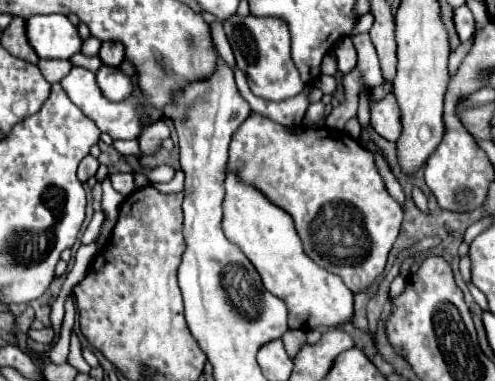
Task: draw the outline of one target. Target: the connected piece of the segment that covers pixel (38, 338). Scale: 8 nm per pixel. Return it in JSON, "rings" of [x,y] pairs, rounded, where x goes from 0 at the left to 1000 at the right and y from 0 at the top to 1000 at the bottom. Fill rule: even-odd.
{"rings":[[[91,858],[91,864],[83,864],[83,869],[59,864],[59,869],[55,869],[55,885],[59,885],[63,895],[79,900],[79,906],[95,906],[95,900],[103,900],[103,890],[107,890],[107,864],[103,864],[103,858]]]}

